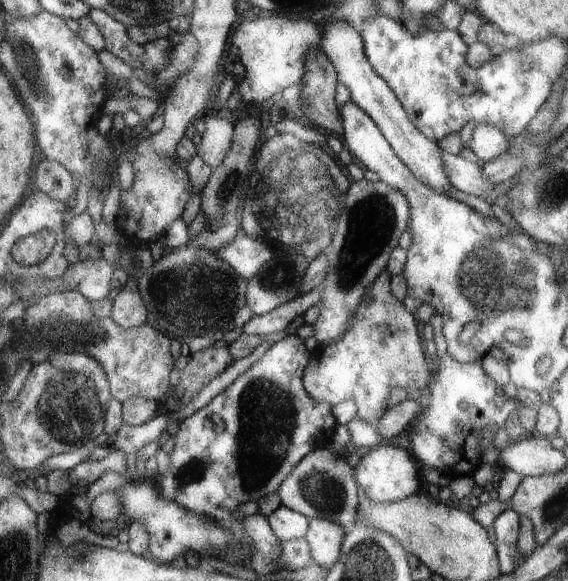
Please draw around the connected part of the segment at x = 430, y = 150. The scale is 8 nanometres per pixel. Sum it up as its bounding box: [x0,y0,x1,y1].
[319,21,451,198]

